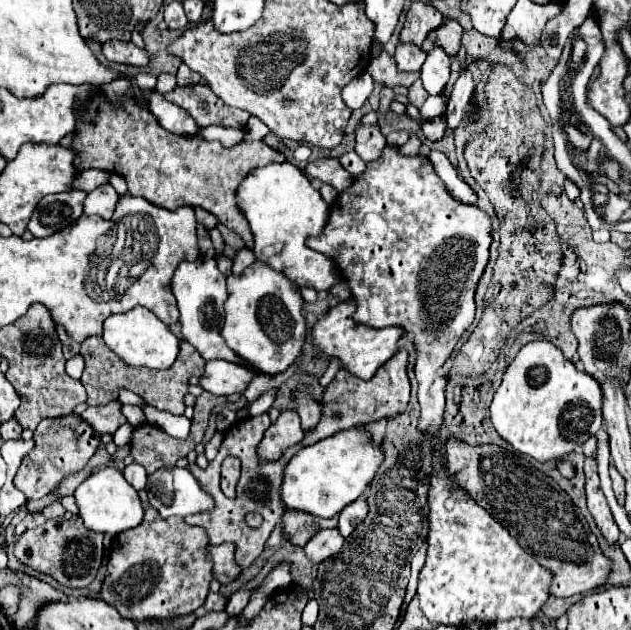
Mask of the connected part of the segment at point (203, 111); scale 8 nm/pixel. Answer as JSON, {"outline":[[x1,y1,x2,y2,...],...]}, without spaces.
{"outline":[[206,85,176,87,174,91,166,93,164,97,170,103,186,109,200,127,226,125,232,129,244,129,246,121,250,117,248,111,234,109,234,107,228,107,226,103,222,103]]}

